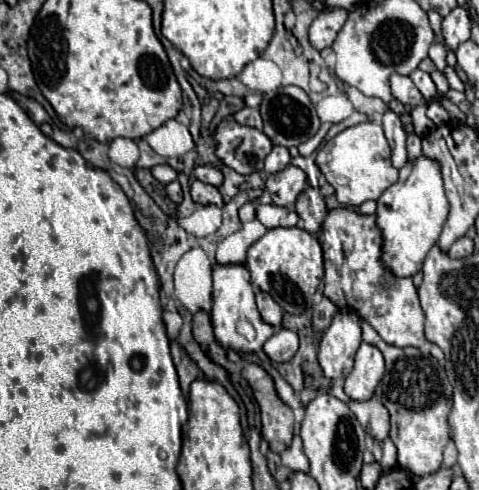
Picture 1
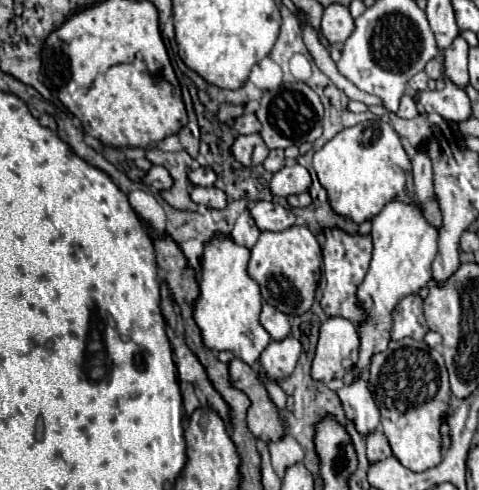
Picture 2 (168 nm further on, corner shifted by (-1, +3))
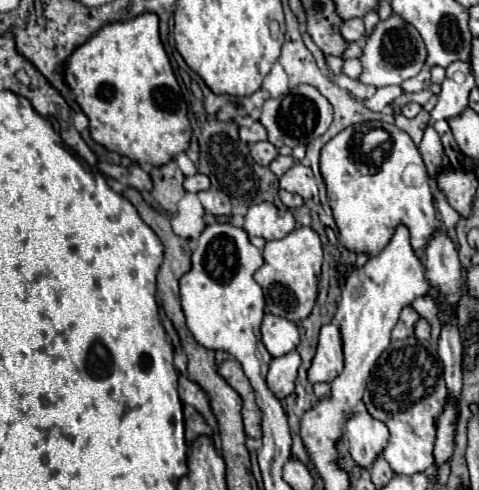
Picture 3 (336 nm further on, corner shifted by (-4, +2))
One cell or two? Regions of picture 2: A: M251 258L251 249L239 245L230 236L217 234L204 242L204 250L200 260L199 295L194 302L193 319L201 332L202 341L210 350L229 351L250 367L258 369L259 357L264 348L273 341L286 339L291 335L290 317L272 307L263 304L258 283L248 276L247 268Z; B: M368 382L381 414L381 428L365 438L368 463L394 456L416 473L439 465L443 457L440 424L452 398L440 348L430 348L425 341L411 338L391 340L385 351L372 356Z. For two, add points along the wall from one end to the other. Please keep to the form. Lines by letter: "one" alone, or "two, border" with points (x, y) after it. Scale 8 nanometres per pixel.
A: two, border (263, 304), (260, 307), (258, 320), (271, 339)
B: two, border (381, 428), (380, 430), (385, 436), (393, 455)

